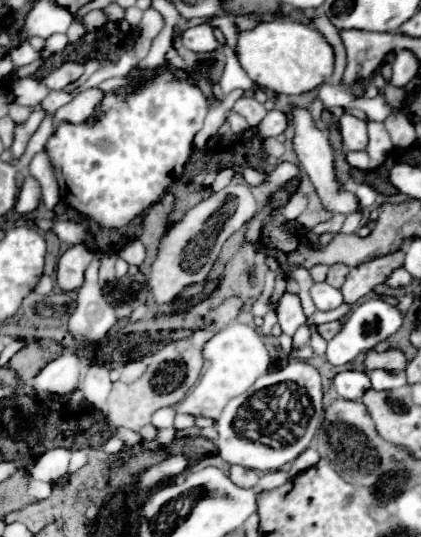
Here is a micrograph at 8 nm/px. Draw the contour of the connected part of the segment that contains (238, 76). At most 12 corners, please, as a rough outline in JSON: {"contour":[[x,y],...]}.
{"contour":[[226,45],[226,69],[220,79],[224,95],[232,89],[252,89],[254,81]]}

